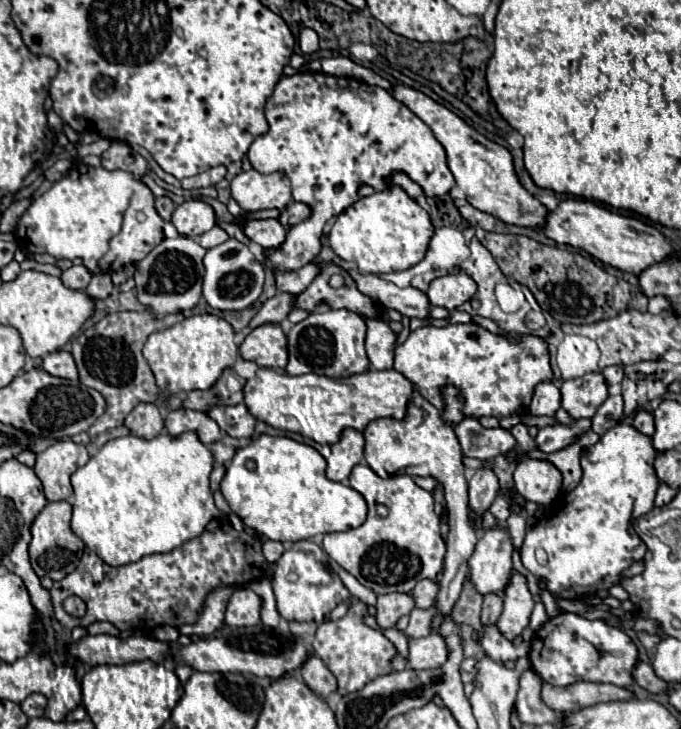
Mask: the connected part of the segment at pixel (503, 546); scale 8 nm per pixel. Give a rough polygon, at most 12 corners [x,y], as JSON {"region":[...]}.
{"region":[[487,529],[469,559],[483,595],[505,591],[513,571],[513,539]]}

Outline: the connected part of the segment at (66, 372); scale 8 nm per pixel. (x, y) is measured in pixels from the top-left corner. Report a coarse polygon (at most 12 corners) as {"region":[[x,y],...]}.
{"region":[[53,351],[41,365],[47,373],[79,379],[69,351]]}

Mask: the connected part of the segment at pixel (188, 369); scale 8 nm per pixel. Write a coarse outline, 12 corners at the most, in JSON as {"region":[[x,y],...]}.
{"region":[[211,313],[149,335],[159,389],[209,389],[237,359]]}

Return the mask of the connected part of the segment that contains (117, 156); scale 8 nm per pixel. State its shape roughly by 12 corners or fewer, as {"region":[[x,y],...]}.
{"region":[[111,143],[101,155],[109,171],[125,169],[141,179],[147,161],[127,143]]}

